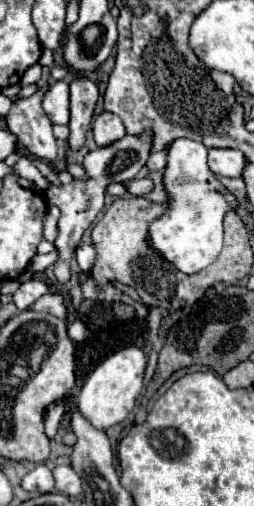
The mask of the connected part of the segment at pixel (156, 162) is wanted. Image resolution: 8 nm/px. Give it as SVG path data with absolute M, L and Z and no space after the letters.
M167 149L159 151L159 153L151 153L149 161L147 161L147 169L149 171L163 171L163 167L165 167L165 155L167 155Z

